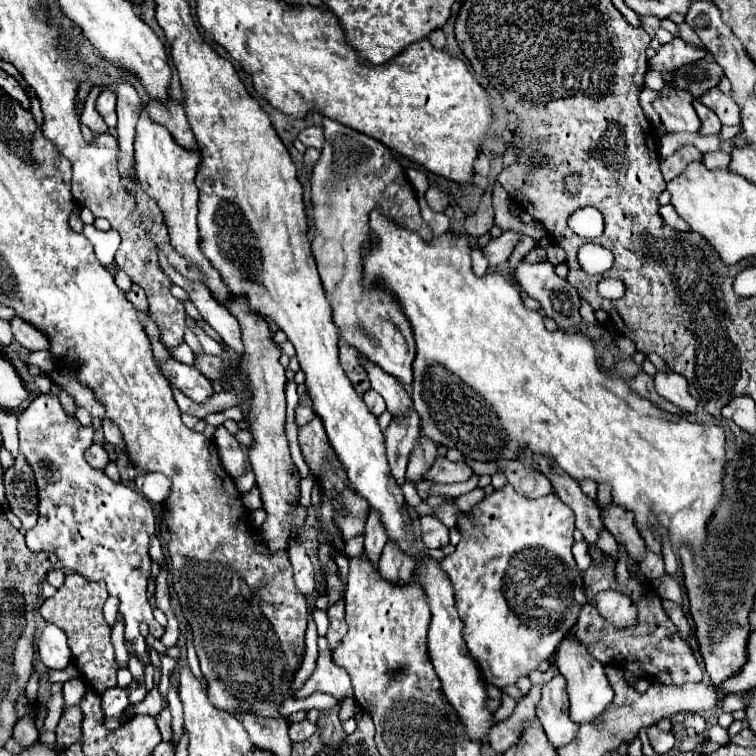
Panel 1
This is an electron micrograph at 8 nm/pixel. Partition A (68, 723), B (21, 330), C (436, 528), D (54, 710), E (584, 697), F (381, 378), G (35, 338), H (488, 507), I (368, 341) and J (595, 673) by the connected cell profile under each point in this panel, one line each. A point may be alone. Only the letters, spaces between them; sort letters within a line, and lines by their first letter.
A
B G
C
D
E J
F
H
I

